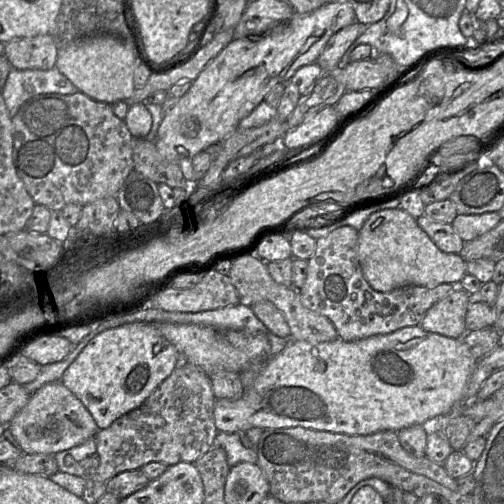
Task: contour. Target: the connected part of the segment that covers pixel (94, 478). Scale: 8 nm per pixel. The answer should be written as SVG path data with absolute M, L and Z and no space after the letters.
M190 362L181 368L175 368L141 406L122 415L108 428L97 432L95 443L100 465L91 473L91 479L85 478L88 481L89 493L86 501L91 501L91 488L95 483L106 483L122 472L140 469L150 462L161 462L167 466L176 465L179 462L195 463L212 448L218 432L214 421L215 403L211 378L202 368Z

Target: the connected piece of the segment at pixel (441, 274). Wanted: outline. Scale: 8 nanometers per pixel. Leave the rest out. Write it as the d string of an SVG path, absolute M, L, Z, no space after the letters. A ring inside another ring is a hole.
M389 208L369 216L358 231L358 258L364 278L378 292L390 292L406 286L434 288L441 284L458 285L466 275L466 262L459 254L439 250L419 227L416 219L400 208Z

